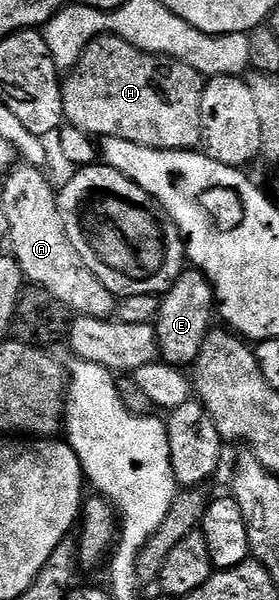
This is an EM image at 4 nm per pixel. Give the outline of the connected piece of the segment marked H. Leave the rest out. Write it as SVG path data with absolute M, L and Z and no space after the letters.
M100 36L89 43L77 65L68 69L64 77L61 93L65 120L69 126L92 138L127 138L127 142L158 148L164 152L197 150L202 147L201 111L206 83L206 77L184 64L182 60L144 52L118 36Z

